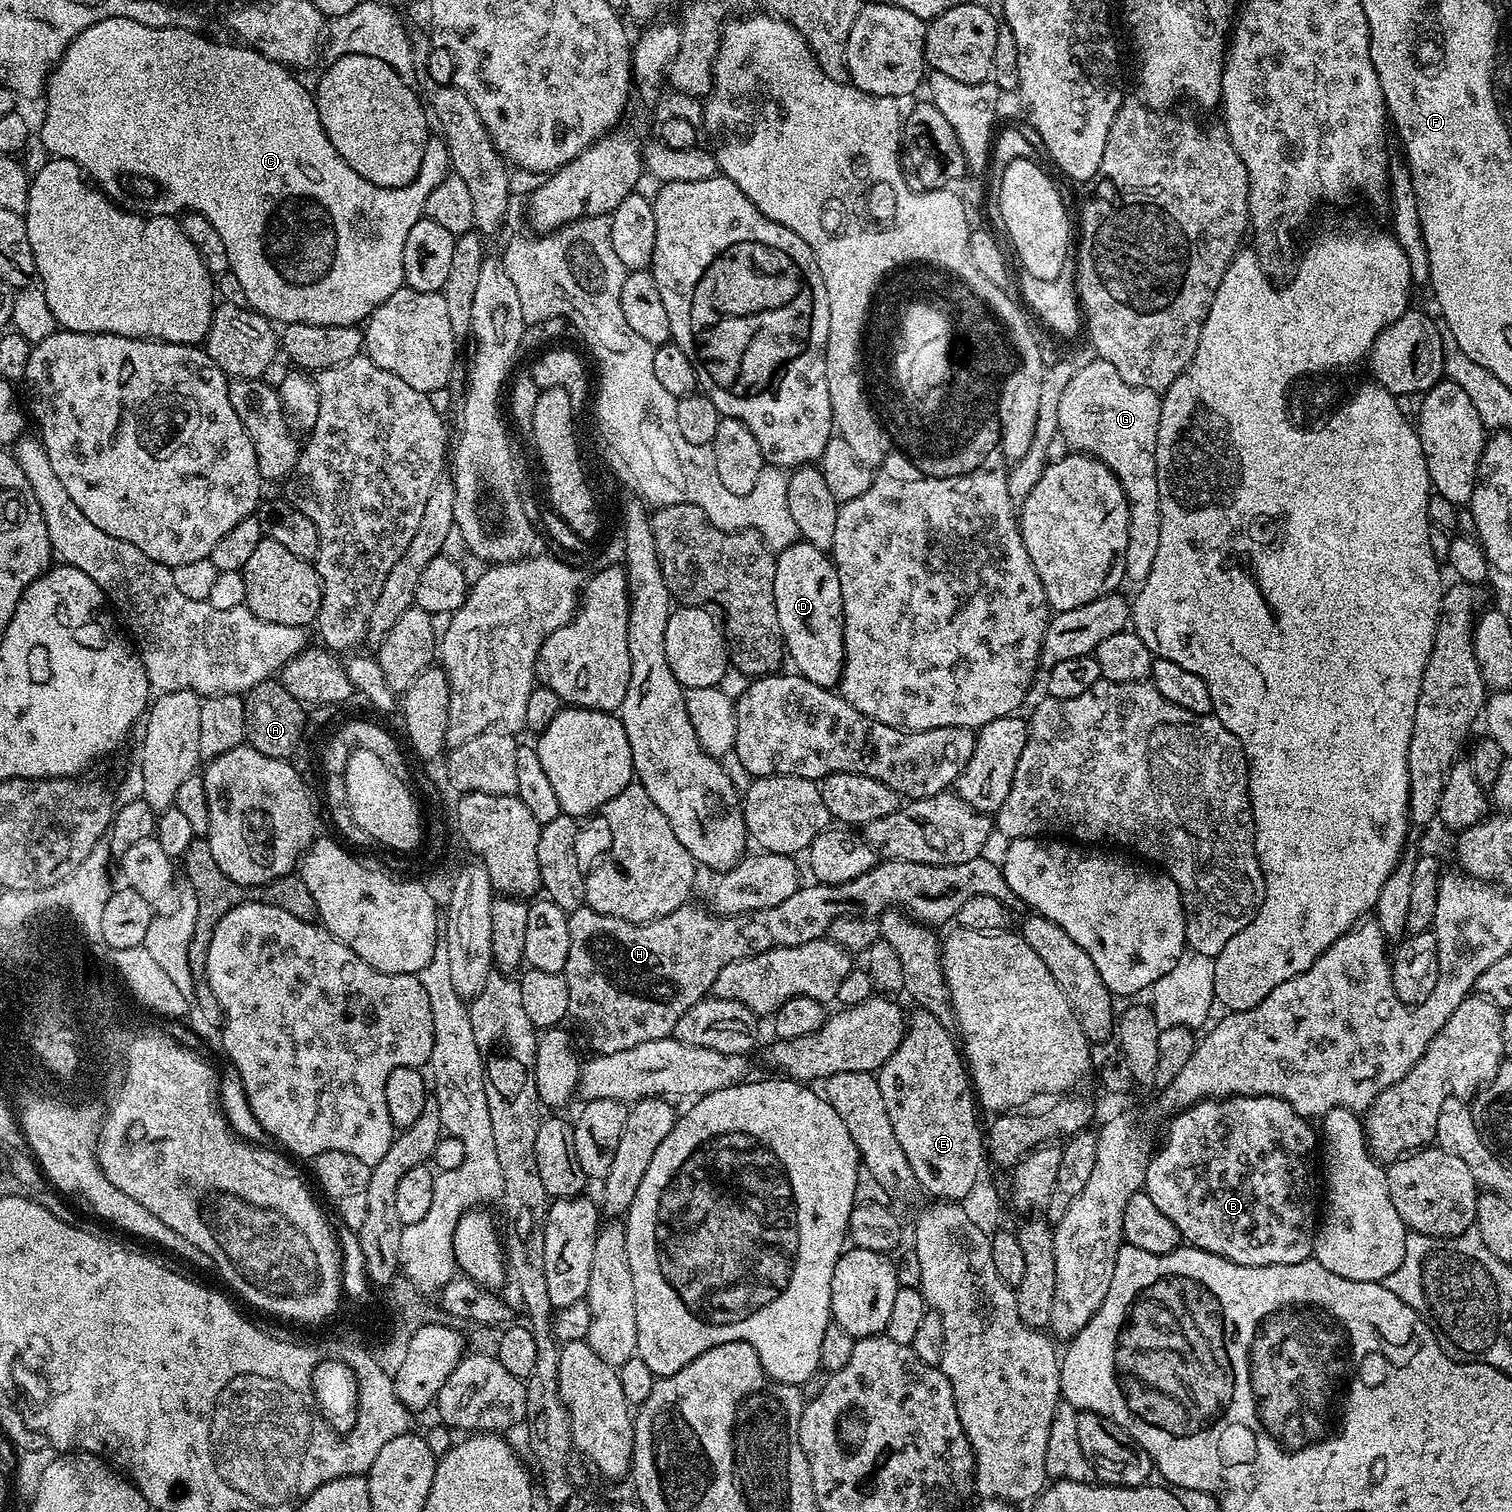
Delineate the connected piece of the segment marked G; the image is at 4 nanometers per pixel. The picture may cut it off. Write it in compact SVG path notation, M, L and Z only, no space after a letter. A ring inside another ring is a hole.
M1097 358L1090 366L1082 366L1058 402L1058 433L1076 454L1102 461L1118 478L1128 499L1128 541L1126 542L1125 577L1142 582L1154 566L1158 554L1158 530L1162 526L1156 443L1160 421L1161 397L1122 382L1118 370L1110 362Z

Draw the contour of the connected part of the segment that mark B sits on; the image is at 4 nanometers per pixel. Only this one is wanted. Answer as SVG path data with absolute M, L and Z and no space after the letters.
M1229 1096L1227 1098L1217 1098L1215 1100L1200 1100L1197 1104L1190 1108L1184 1109L1182 1112L1176 1113L1167 1121L1168 1137L1164 1140L1164 1145L1157 1147L1152 1153L1152 1159L1148 1162L1146 1170L1146 1178L1144 1179L1143 1191L1147 1192L1150 1202L1154 1202L1154 1206L1158 1206L1158 1210L1162 1210L1162 1214L1166 1214L1166 1218L1170 1218L1170 1222L1174 1222L1174 1226L1180 1231L1181 1241L1185 1245L1193 1248L1201 1248L1210 1254L1218 1254L1222 1258L1226 1258L1230 1262L1238 1262L1242 1266L1278 1266L1279 1264L1297 1264L1303 1260L1309 1259L1312 1256L1312 1247L1316 1241L1316 1229L1318 1227L1318 1204L1316 1208L1316 1176L1312 1173L1312 1151L1317 1151L1318 1136L1312 1133L1312 1128L1305 1117L1300 1116L1292 1109L1284 1100L1279 1100L1273 1096Z

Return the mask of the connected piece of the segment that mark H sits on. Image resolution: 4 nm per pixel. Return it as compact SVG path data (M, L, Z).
M987 858L958 862L954 866L930 866L922 862L881 859L869 872L860 874L850 882L811 883L797 888L794 894L790 894L790 898L786 898L786 902L778 902L778 906L739 912L737 916L726 916L707 907L704 909L695 902L683 904L678 910L645 924L631 924L622 918L603 916L587 906L569 912L570 954L566 954L562 975L566 978L566 986L570 986L568 1014L571 1023L580 1027L593 1053L616 1054L618 1050L630 1050L630 1046L638 1046L642 1042L654 1042L658 1038L672 1036L674 1026L678 1026L678 1018L682 1018L690 1006L711 993L722 966L730 966L730 962L762 954L771 948L802 946L802 942L814 942L827 937L828 927L834 918L879 918L891 906L908 913L921 924L937 926L947 920L955 921L958 910L962 910L969 898L978 898L978 894L990 894L990 898L998 898L1013 910L1021 907L1019 898L1006 882L1003 867L997 861L995 864Z

